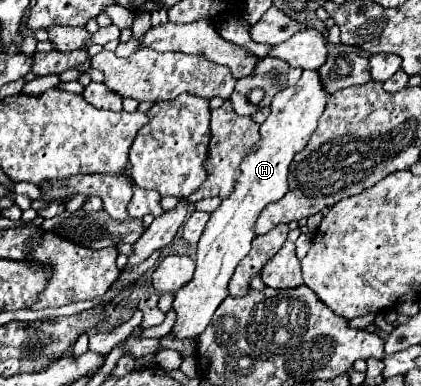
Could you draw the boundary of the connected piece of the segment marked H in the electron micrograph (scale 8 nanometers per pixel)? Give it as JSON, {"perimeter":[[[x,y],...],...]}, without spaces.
{"perimeter":[[[304,71],[296,85],[280,91],[272,105],[268,119],[260,125],[260,141],[248,151],[248,157],[240,163],[240,177],[234,191],[222,199],[220,207],[210,213],[210,219],[202,231],[196,251],[196,271],[194,277],[176,291],[172,309],[176,311],[176,323],[172,335],[176,339],[196,339],[210,323],[218,305],[228,297],[228,281],[234,275],[236,265],[250,251],[254,239],[254,223],[268,203],[278,201],[288,191],[288,167],[298,151],[306,147],[310,135],[314,133],[320,115],[328,103],[328,93],[322,89],[316,71]]]}

